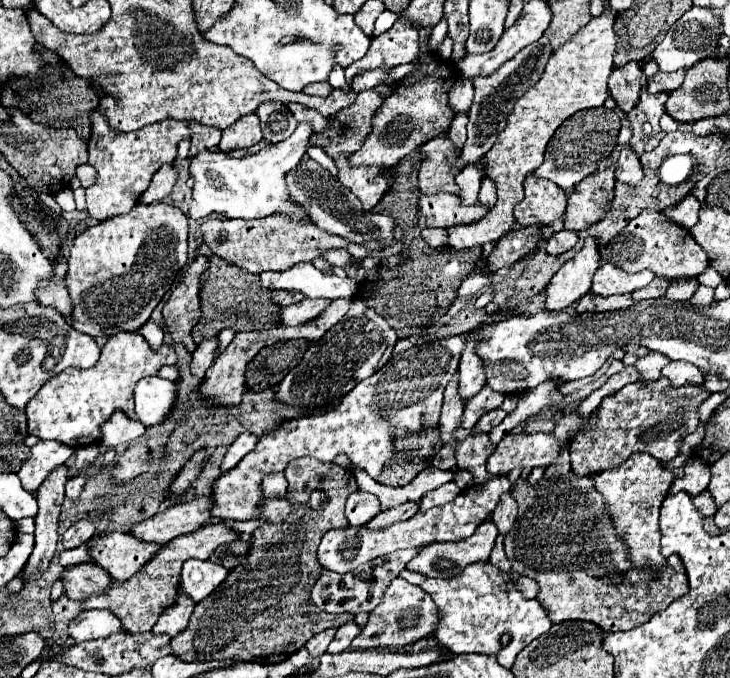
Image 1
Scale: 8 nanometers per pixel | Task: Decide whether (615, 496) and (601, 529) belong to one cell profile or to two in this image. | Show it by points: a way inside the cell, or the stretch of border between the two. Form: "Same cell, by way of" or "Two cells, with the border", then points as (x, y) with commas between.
Two cells, with the border (597, 490), (601, 495), (603, 495), (604, 502), (607, 502), (608, 514), (609, 517), (612, 519), (612, 526), (614, 526), (616, 536), (619, 538)

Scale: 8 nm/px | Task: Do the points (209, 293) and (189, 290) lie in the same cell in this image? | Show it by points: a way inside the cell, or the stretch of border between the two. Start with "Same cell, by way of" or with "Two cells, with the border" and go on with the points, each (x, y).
Two cells, with the border (197, 344), (193, 341), (191, 331), (201, 318), (201, 302), (199, 299), (200, 276), (208, 267), (208, 258)

